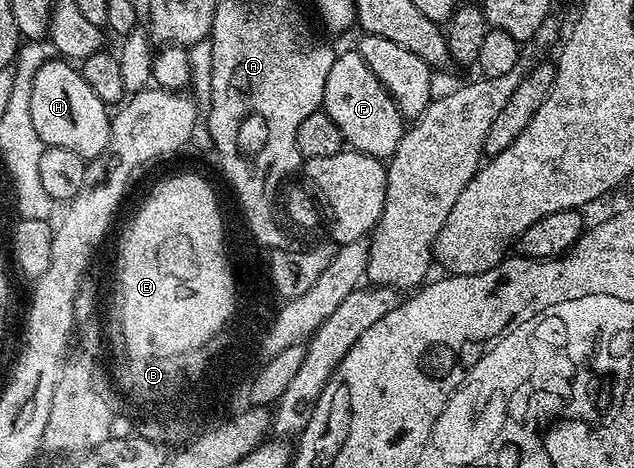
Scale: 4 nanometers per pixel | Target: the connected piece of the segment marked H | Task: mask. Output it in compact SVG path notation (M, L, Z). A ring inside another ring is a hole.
M56 57L50 59L45 65L41 65L41 69L37 69L37 77L33 77L33 89L29 97L29 113L33 113L33 129L37 129L37 137L41 137L41 141L48 147L60 147L61 149L73 149L73 153L77 153L84 161L98 159L107 149L107 142L111 140L111 115L109 114L108 104L101 101L101 97L97 97L97 93L93 93L93 89L89 89L89 81L85 81L82 70L76 69L70 62L64 61L62 58Z

